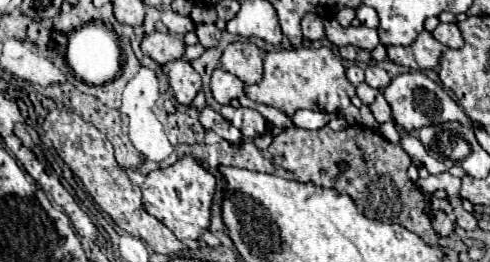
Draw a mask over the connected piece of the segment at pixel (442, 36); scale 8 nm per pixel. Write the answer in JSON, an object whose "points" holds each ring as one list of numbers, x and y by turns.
{"points":[[439,23,437,29,433,31,433,37,443,43,445,47,453,47,453,49,461,49,463,47,463,37,461,31,457,29,455,23,447,25,447,23]]}

